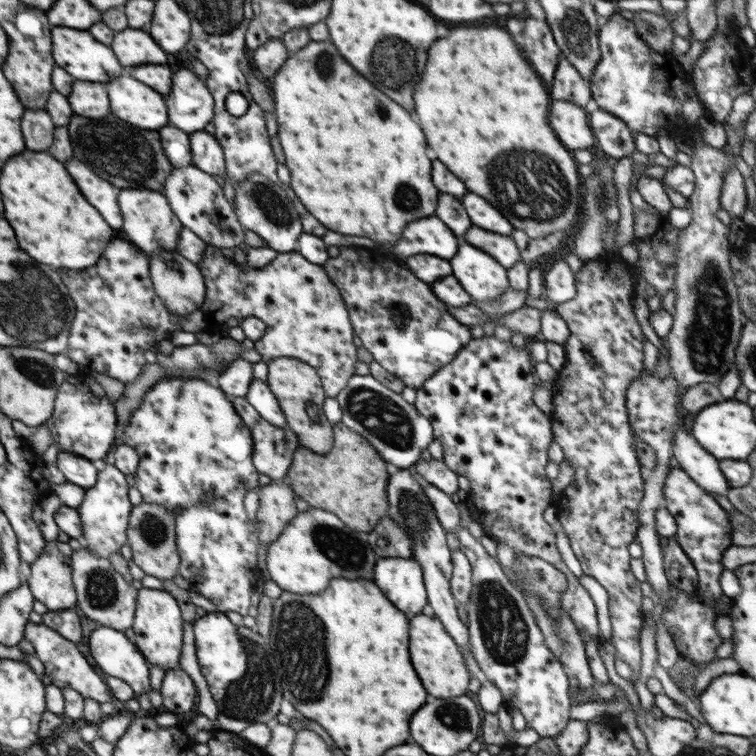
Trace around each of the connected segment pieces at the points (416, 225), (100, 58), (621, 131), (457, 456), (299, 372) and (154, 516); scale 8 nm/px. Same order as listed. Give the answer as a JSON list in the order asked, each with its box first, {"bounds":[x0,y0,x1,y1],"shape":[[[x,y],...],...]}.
[{"bounds":[392,218,458,261],"shape":[[[422,218],[404,228],[404,238],[392,248],[392,254],[400,261],[405,261],[415,254],[431,254],[438,258],[450,260],[456,254],[458,238],[446,224],[436,218]]]},{"bounds":[52,26,122,82],"shape":[[[56,26],[52,28],[52,44],[56,46],[56,64],[64,68],[68,74],[72,74],[76,80],[84,82],[110,82],[112,78],[122,74],[122,66],[118,64],[114,52],[94,40],[88,32],[84,30],[74,30],[74,28],[64,28]]]},{"bounds":[589,110,634,161],"shape":[[[604,110],[589,114],[589,122],[596,138],[597,150],[611,161],[634,154],[634,133],[620,118]]]},{"bounds":[413,334,604,642],"shape":[[[485,334],[473,338],[462,347],[456,357],[448,365],[444,365],[422,383],[416,391],[413,404],[422,416],[428,418],[433,426],[433,436],[439,439],[443,450],[443,461],[458,476],[466,476],[470,483],[468,505],[471,508],[470,521],[478,523],[484,533],[496,543],[508,546],[515,556],[536,556],[552,564],[560,570],[567,579],[567,588],[562,595],[562,610],[572,618],[578,628],[581,642],[604,640],[599,629],[597,610],[590,593],[579,582],[560,557],[556,534],[552,526],[544,520],[544,511],[552,505],[551,480],[546,475],[548,450],[553,441],[553,419],[544,414],[541,408],[534,404],[533,394],[539,386],[535,376],[536,369],[530,356],[528,346],[519,348],[513,346],[504,338],[496,338],[496,334]]]},{"bounds":[267,357,334,454],"shape":[[[290,357],[272,359],[267,364],[267,385],[278,399],[288,427],[296,433],[299,444],[312,452],[326,454],[334,444],[333,424],[323,412],[323,402],[327,396],[316,369],[297,358]]]},{"bounds":[128,503,180,581],"shape":[[[140,503],[132,510],[131,525],[128,529],[128,543],[132,549],[133,561],[143,574],[164,581],[178,574],[180,554],[175,542],[175,515],[156,504]]]}]

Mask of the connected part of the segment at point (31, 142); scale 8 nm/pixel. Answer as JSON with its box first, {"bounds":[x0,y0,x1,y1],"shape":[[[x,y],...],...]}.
{"bounds":[22,110,54,150],"shape":[[[26,110],[22,118],[22,134],[28,150],[46,150],[52,144],[54,124],[42,110]]]}

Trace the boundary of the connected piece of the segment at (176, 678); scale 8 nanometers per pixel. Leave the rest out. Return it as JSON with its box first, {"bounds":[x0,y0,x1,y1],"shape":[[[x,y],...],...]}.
{"bounds":[161,668,196,716],"shape":[[[179,668],[165,672],[161,692],[163,706],[170,713],[179,716],[179,712],[188,712],[196,702],[196,688],[190,680],[191,675]]]}

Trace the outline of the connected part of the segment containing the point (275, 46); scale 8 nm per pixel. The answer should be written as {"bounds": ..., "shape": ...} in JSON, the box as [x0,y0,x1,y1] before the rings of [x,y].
{"bounds":[251,38,289,79],"shape":[[[270,38],[269,42],[251,51],[251,62],[258,75],[268,79],[278,72],[289,56],[280,39]]]}

